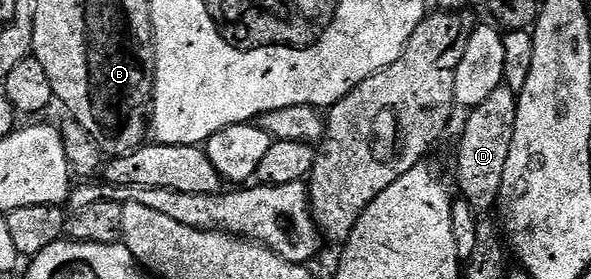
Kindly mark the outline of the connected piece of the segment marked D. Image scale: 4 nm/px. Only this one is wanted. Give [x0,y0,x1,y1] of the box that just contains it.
[457,83,517,211]

